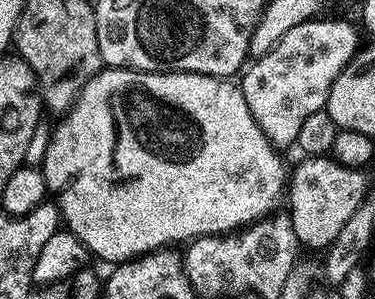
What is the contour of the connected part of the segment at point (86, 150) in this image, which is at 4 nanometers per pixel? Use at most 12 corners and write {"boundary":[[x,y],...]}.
{"boundary":[[102,68],[44,179],[123,264],[262,218],[286,170],[239,85]]}

